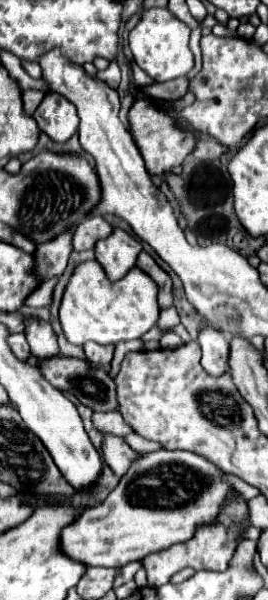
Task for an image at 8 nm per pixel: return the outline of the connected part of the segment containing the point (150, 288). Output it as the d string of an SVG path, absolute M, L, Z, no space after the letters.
M83 261L75 267L59 307L61 329L71 345L85 345L85 341L117 345L121 341L139 339L157 323L157 319L157 285L149 279L149 275L135 267L123 279L111 283L97 261Z

